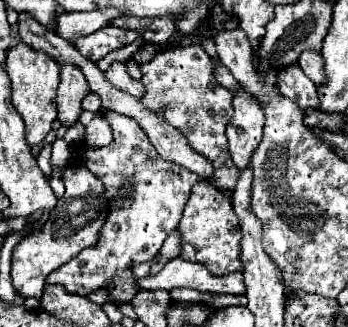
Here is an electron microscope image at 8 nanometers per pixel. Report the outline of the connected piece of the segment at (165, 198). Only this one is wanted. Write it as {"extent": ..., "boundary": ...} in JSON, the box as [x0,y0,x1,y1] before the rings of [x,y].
{"extent":[47,111,203,303],"boundary":[[[111,111],[103,117],[111,125],[113,141],[105,147],[71,145],[71,165],[85,167],[103,181],[103,199],[107,199],[109,205],[107,221],[103,223],[99,241],[93,247],[83,249],[83,253],[75,255],[67,265],[55,269],[47,281],[63,285],[69,293],[79,295],[109,285],[111,301],[129,303],[139,291],[129,267],[133,263],[149,261],[161,249],[163,241],[181,219],[191,187],[203,179],[173,161],[163,161],[135,119]]]}

